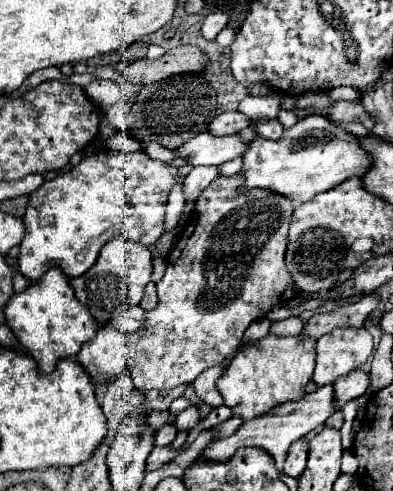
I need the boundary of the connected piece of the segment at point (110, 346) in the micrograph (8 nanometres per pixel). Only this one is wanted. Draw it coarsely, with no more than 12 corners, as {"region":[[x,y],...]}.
{"region":[[101,325],[77,353],[95,387],[127,369],[121,331]]}

